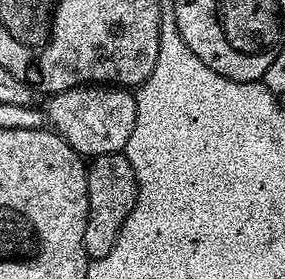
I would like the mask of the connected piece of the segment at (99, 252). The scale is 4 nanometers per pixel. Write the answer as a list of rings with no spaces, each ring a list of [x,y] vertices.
[[[125,153],[105,154],[93,159],[86,171],[88,180],[88,224],[84,228],[84,248],[87,259],[108,256],[124,220],[132,212],[138,199],[138,185],[132,164],[128,164]]]

